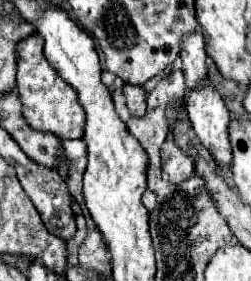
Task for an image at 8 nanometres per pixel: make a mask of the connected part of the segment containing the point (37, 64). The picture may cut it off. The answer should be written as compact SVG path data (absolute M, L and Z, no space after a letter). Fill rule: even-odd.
M31 35L17 45L17 91L23 103L21 113L31 129L47 131L59 139L81 139L85 125L85 111L79 105L77 93L69 83L65 83L57 71L47 63L43 55L43 39Z

